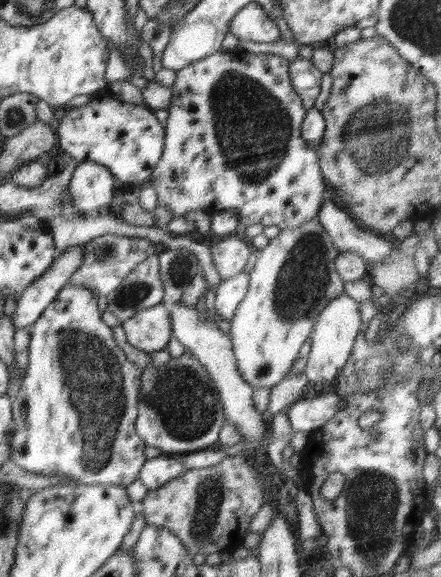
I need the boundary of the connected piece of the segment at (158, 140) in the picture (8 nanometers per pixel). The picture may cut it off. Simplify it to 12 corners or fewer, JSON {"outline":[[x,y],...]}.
{"outline":[[94,98],[58,116],[58,147],[142,186],[165,129],[146,104]]}

